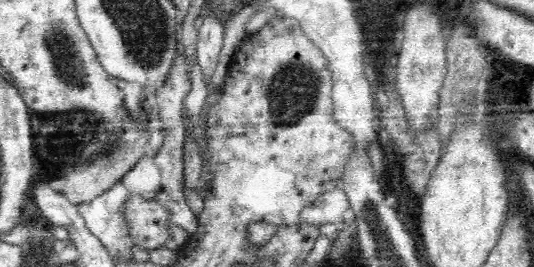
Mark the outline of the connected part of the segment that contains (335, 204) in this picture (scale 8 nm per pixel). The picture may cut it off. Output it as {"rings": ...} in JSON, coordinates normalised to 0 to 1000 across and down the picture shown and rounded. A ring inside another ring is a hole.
{"rings":[[[640,700],[610,712],[596,745],[562,790],[558,843],[577,839],[599,850],[610,835],[637,846],[640,805],[655,775],[654,745]]]}

